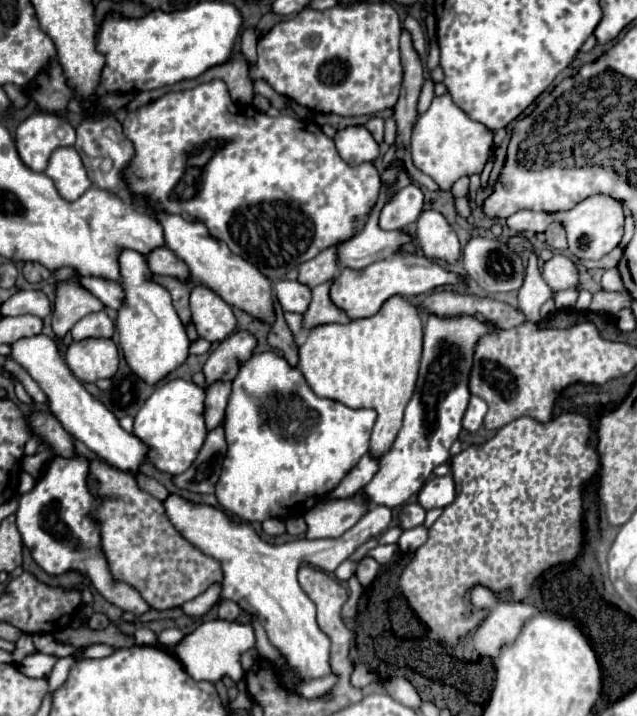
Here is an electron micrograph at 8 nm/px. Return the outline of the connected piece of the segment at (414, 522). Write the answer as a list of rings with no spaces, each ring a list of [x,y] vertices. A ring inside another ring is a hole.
[[[407,503],[407,505],[401,507],[399,525],[401,525],[403,531],[423,525],[423,521],[425,521],[425,509],[423,509],[421,505],[417,505],[417,503]]]

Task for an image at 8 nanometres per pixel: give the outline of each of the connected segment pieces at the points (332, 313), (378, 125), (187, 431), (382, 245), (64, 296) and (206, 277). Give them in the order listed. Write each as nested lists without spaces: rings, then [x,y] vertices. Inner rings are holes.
[[[331,281],[317,285],[313,289],[313,299],[305,313],[305,329],[311,329],[323,323],[347,323],[349,321],[349,317],[331,303],[329,287],[331,287]]]
[[[371,117],[365,125],[363,125],[377,143],[383,143],[383,119],[381,117]]]
[[[173,379],[157,387],[155,393],[139,409],[139,413],[135,415],[133,435],[139,437],[143,445],[147,445],[147,461],[155,469],[169,475],[179,475],[191,467],[207,437],[207,429],[203,423],[203,401],[203,387],[195,385],[193,381]]]
[[[381,187],[378,200],[373,208],[367,225],[363,227],[363,233],[357,233],[351,237],[351,241],[345,241],[339,245],[339,265],[351,267],[351,269],[363,269],[375,261],[399,255],[399,253],[415,253],[413,235],[405,229],[397,231],[383,231],[379,229],[379,215],[387,202],[387,189]],[[403,245],[403,249],[399,249]],[[399,249],[399,253],[395,253]]]
[[[59,281],[59,285],[55,285],[53,331],[63,337],[79,319],[101,309],[103,303],[87,293],[87,289],[79,289],[75,281]]]
[[[157,213],[157,219],[165,229],[167,247],[189,265],[193,279],[197,279],[199,283],[213,289],[231,307],[237,307],[267,325],[275,323],[273,285],[271,285],[271,281],[267,281],[267,277],[263,277],[263,273],[259,273],[259,269],[255,269],[255,265],[251,265],[249,261],[243,261],[243,257],[231,253],[229,247],[223,241],[211,237],[207,227],[201,223],[189,223],[181,215],[163,215],[163,213]]]

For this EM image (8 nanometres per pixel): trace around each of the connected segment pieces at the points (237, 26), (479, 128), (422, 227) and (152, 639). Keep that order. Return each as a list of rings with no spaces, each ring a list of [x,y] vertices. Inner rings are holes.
[[[203,1],[183,11],[155,11],[141,19],[107,13],[99,25],[97,51],[107,57],[101,71],[99,87],[113,91],[151,91],[165,85],[175,85],[183,79],[199,77],[213,65],[229,59],[235,37],[241,31],[241,13],[231,3]],[[115,67],[115,77],[113,77]]]
[[[427,109],[413,127],[411,157],[415,167],[433,177],[441,189],[451,189],[459,177],[481,173],[491,145],[493,131],[473,121],[463,109]]]
[[[423,211],[417,219],[417,241],[425,257],[455,263],[461,257],[457,233],[437,211]]]
[[[140,625],[134,632],[136,645],[156,645],[156,635],[144,625]]]

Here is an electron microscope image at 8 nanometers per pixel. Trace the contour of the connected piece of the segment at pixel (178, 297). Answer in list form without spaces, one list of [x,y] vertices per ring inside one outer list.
[[[149,273],[149,279],[151,279],[151,281],[157,281],[159,285],[163,285],[163,287],[171,293],[171,297],[173,297],[173,307],[175,307],[175,311],[177,311],[177,315],[179,315],[182,323],[187,325],[192,319],[189,308],[189,293],[191,293],[191,289],[193,289],[193,283],[183,285],[181,281],[173,279],[173,277],[155,277],[153,273]]]

